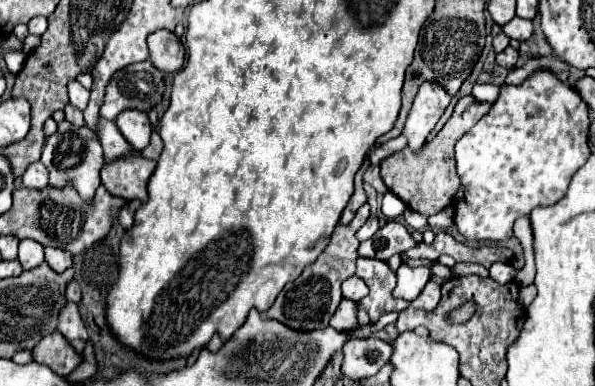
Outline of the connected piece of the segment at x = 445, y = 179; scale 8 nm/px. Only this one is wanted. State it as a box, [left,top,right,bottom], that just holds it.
[380,96,490,216]

